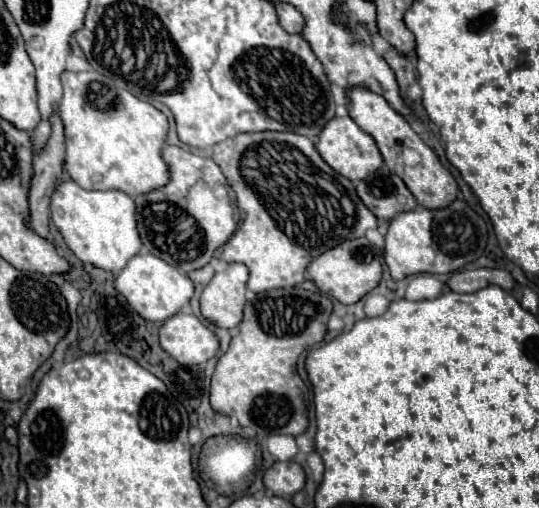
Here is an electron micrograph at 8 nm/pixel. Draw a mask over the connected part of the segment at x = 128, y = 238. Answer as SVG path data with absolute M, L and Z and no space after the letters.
M65 180L55 186L51 196L51 220L61 232L71 252L81 262L97 268L119 272L141 250L141 238L135 224L135 202L119 190L85 190L75 180Z

